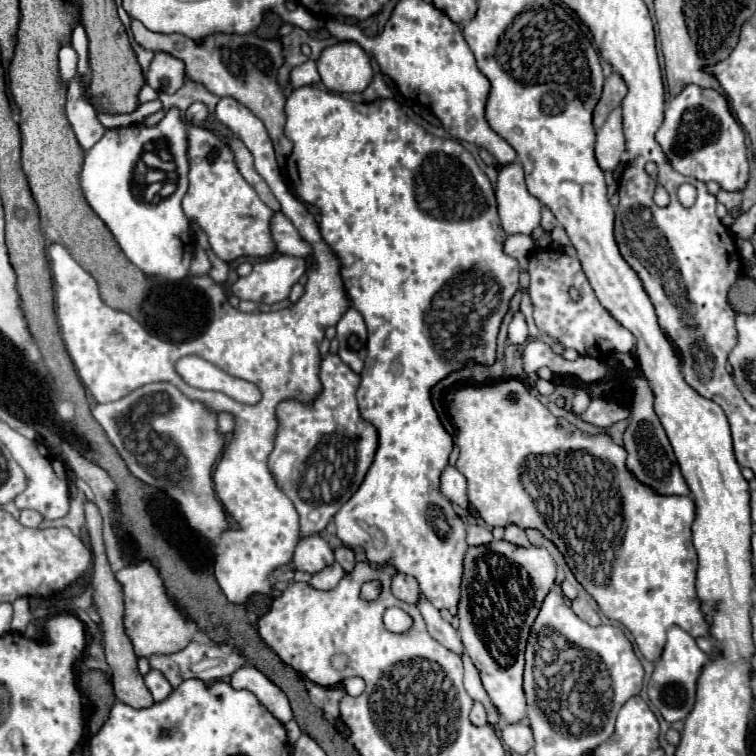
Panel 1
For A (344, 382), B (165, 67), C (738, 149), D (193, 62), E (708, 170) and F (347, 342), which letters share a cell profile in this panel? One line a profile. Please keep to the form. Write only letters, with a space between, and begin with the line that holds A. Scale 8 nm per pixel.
A
B
C E
D
F

